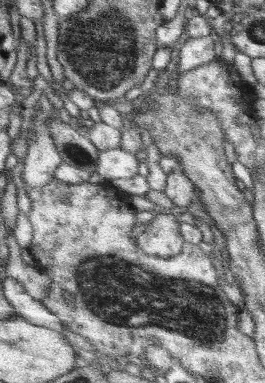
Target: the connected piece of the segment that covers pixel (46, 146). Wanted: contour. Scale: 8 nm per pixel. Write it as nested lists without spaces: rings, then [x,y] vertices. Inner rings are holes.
[[[41,96],[40,108],[34,112],[32,125],[35,128],[35,142],[28,145],[28,152],[24,159],[22,181],[29,187],[43,187],[54,179],[54,173],[64,161],[54,144],[50,133],[49,120],[58,117],[58,111],[53,104]]]

